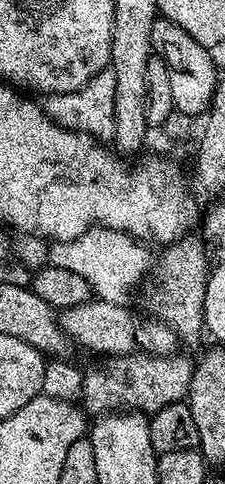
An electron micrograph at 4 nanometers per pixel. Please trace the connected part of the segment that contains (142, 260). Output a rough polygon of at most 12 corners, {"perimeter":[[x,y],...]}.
{"perimeter":[[95,226],[54,242],[48,262],[124,304],[152,268],[146,244]]}

